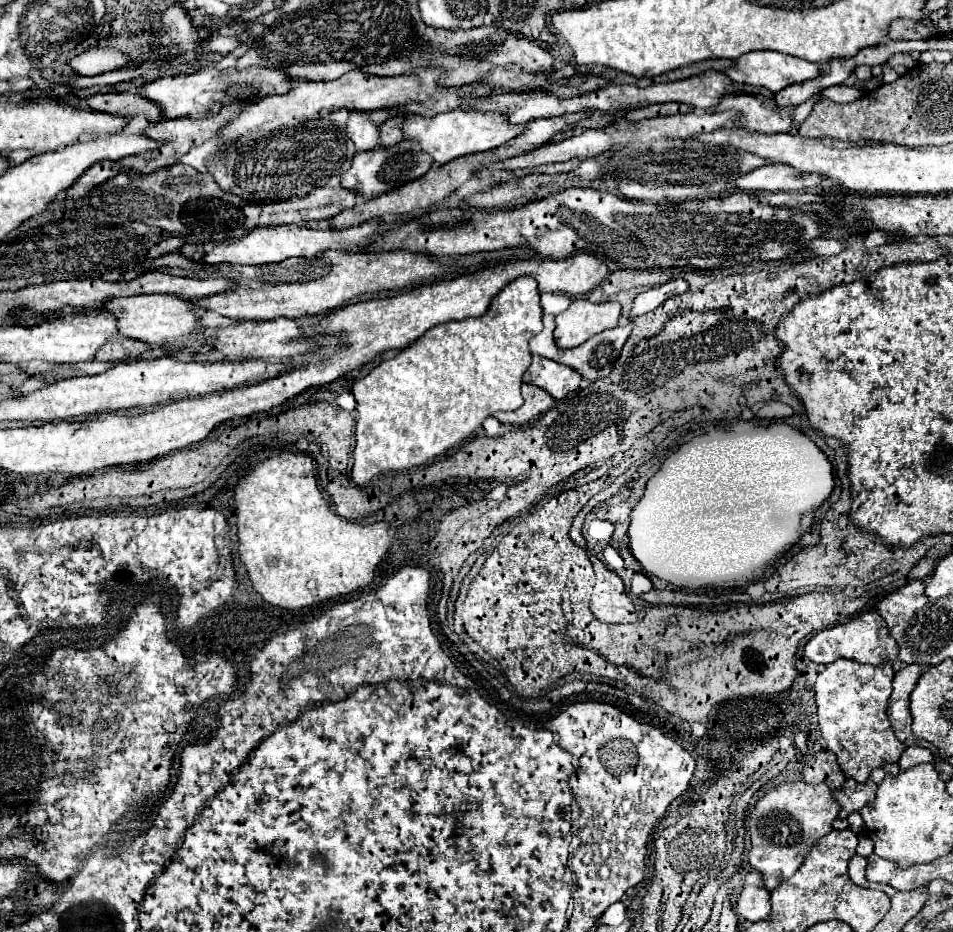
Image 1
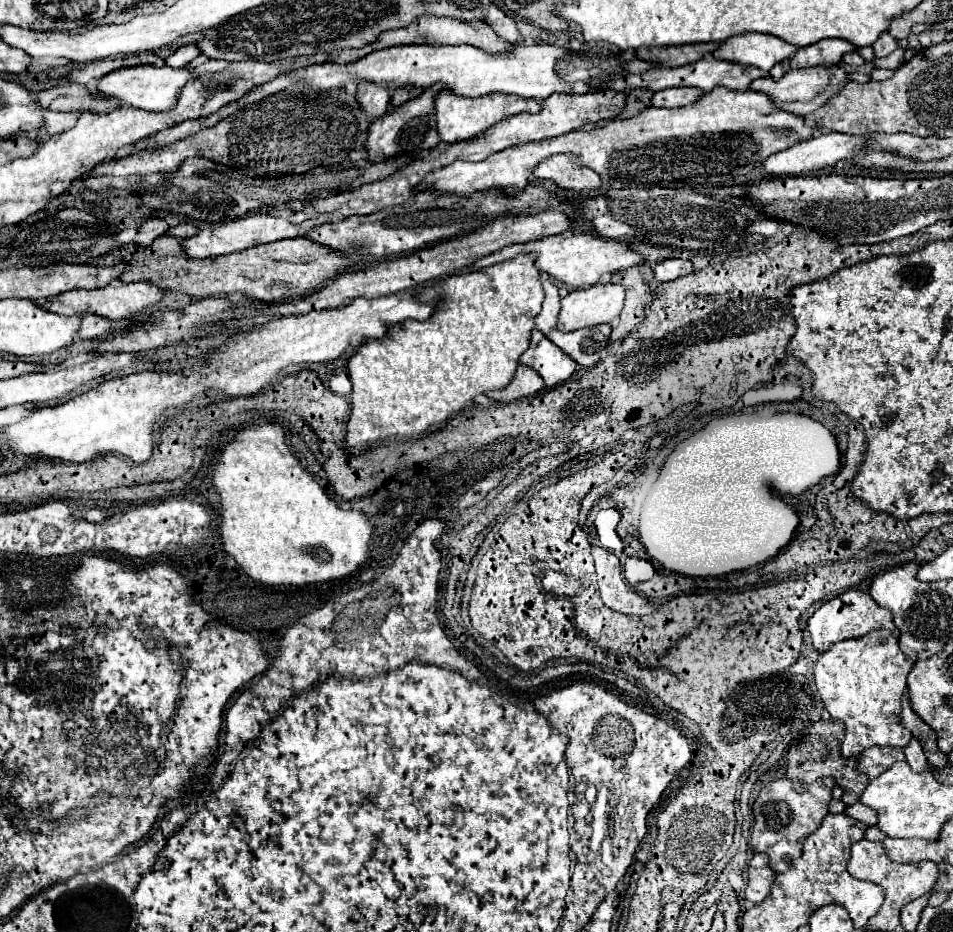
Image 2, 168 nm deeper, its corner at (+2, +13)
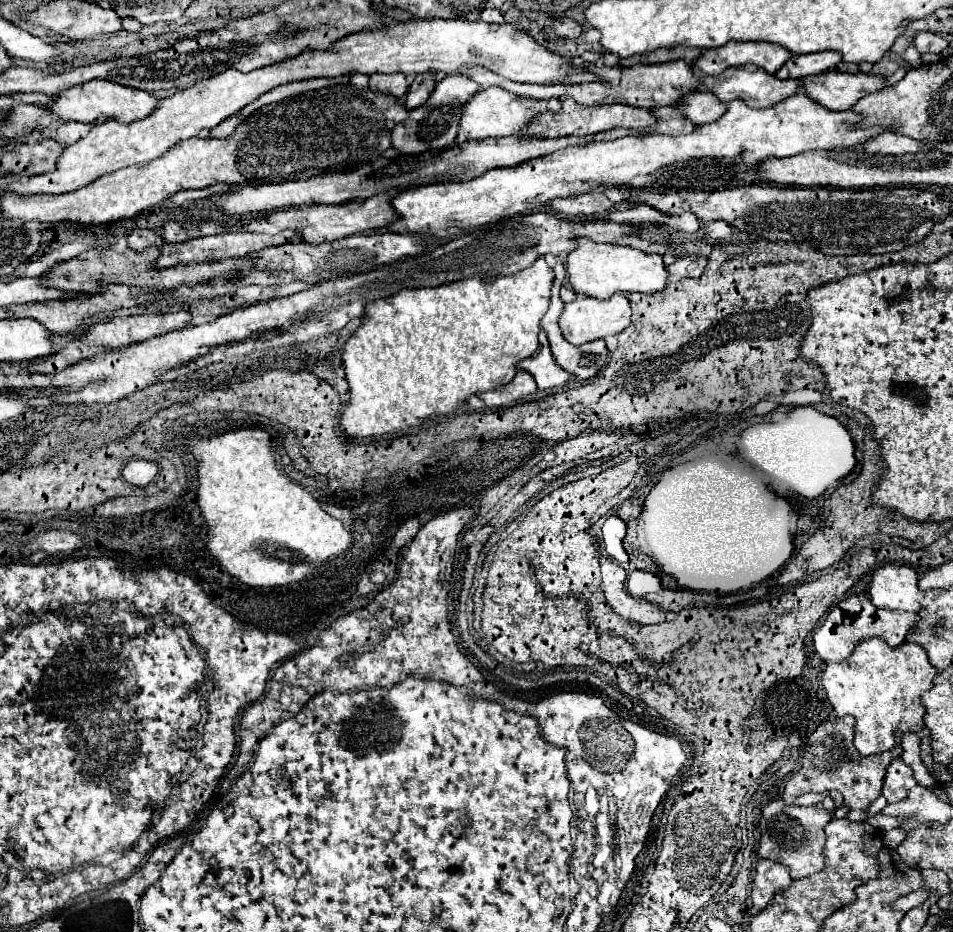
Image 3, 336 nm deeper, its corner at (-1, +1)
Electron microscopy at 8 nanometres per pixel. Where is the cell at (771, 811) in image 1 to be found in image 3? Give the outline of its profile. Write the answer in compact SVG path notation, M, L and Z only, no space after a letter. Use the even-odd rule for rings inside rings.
M829 796L823 802L813 804L813 806L793 806L793 804L785 804L783 800L769 802L763 808L763 816L759 822L759 828L761 828L761 842L759 842L759 850L757 850L759 856L787 866L791 870L793 880L805 878L805 876L821 870L821 866L823 866L821 850L825 844L823 828L833 818L833 812L835 812L835 804ZM799 826L805 830L803 842L799 840Z

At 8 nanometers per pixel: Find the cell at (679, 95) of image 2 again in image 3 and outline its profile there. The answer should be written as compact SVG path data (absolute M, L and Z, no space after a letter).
M699 90L689 92L683 98L679 98L675 108L679 108L683 112L683 116L697 126L705 124L705 122L715 122L725 112L723 102L717 102L717 98L713 98L713 94L699 92Z

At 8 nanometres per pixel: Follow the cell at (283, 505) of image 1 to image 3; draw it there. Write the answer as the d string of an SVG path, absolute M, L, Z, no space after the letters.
M239 428L239 430L231 430L231 432L225 432L221 436L215 436L215 438L199 438L195 436L191 442L191 452L195 454L195 458L199 460L199 508L201 508L201 514L205 516L207 524L209 524L209 552L219 560L219 564L231 574L235 576L237 580L241 580L243 584L247 586L255 586L255 588L279 588L279 586L289 586L289 584L295 584L295 582L303 582L307 580L309 574L313 574L323 562L331 560L331 558L337 558L341 554L345 554L347 550L351 550L355 546L355 538L351 534L351 530L345 528L343 522L339 522L337 518L329 516L321 506L319 502L299 484L295 482L293 478L285 476L283 470L277 466L275 462L275 452L273 452L273 440L271 436L261 430L261 428Z

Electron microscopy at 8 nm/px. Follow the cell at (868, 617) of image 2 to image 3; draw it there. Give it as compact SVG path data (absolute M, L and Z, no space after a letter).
M851 596L843 602L839 602L825 618L825 622L815 630L813 634L813 642L815 642L815 652L819 654L819 658L823 662L841 662L843 658L847 658L853 648L867 640L867 638L881 638L885 640L889 646L901 646L907 638L907 634L911 632L911 628L917 624L917 614L909 614L909 612L901 612L901 610L877 610L867 598L859 598L859 596Z

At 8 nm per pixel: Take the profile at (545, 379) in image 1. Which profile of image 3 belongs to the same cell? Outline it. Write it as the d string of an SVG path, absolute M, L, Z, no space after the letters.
M539 332L539 348L535 352L535 356L529 356L525 360L521 360L521 364L517 364L519 370L525 370L529 374L533 374L539 390L553 390L553 388L561 388L569 382L569 372L563 370L561 366L557 366L551 350L549 350L549 342L545 332Z

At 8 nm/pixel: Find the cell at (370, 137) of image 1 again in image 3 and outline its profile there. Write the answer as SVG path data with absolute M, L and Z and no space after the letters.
M371 74L369 90L389 94L399 100L407 92L407 82L405 82L403 74Z

